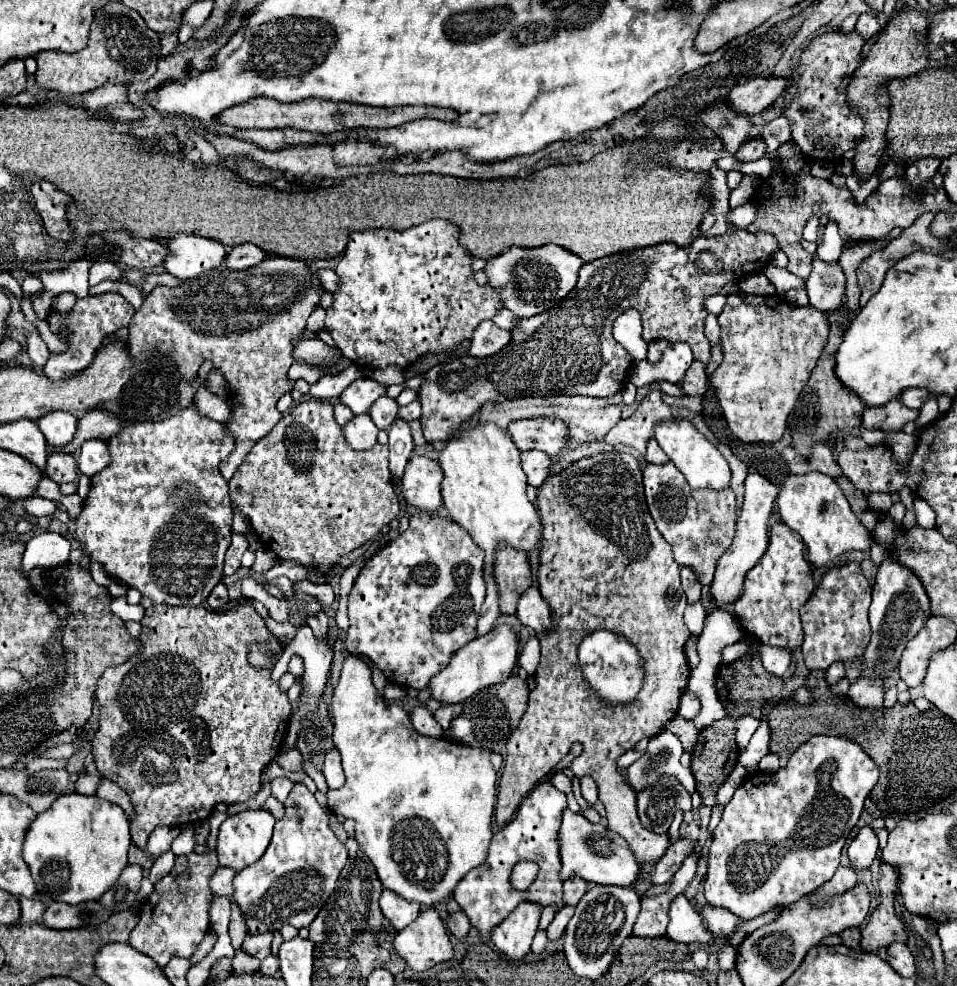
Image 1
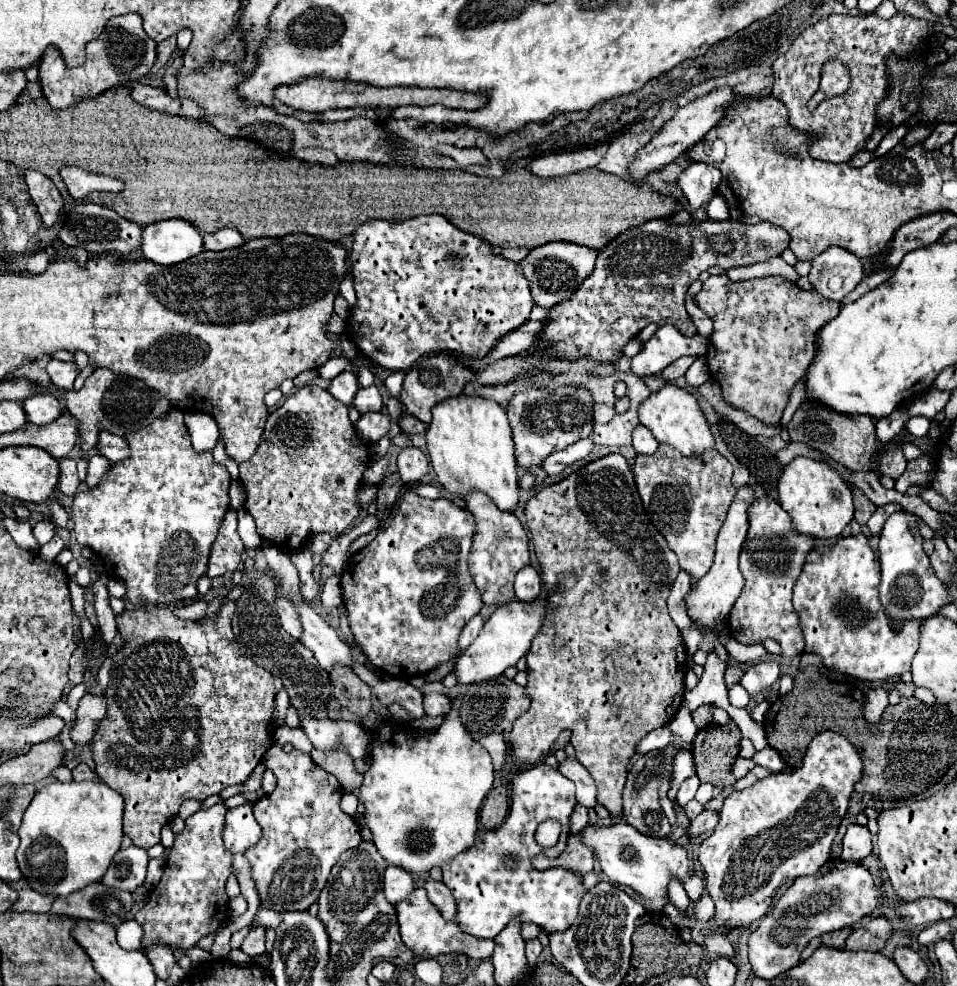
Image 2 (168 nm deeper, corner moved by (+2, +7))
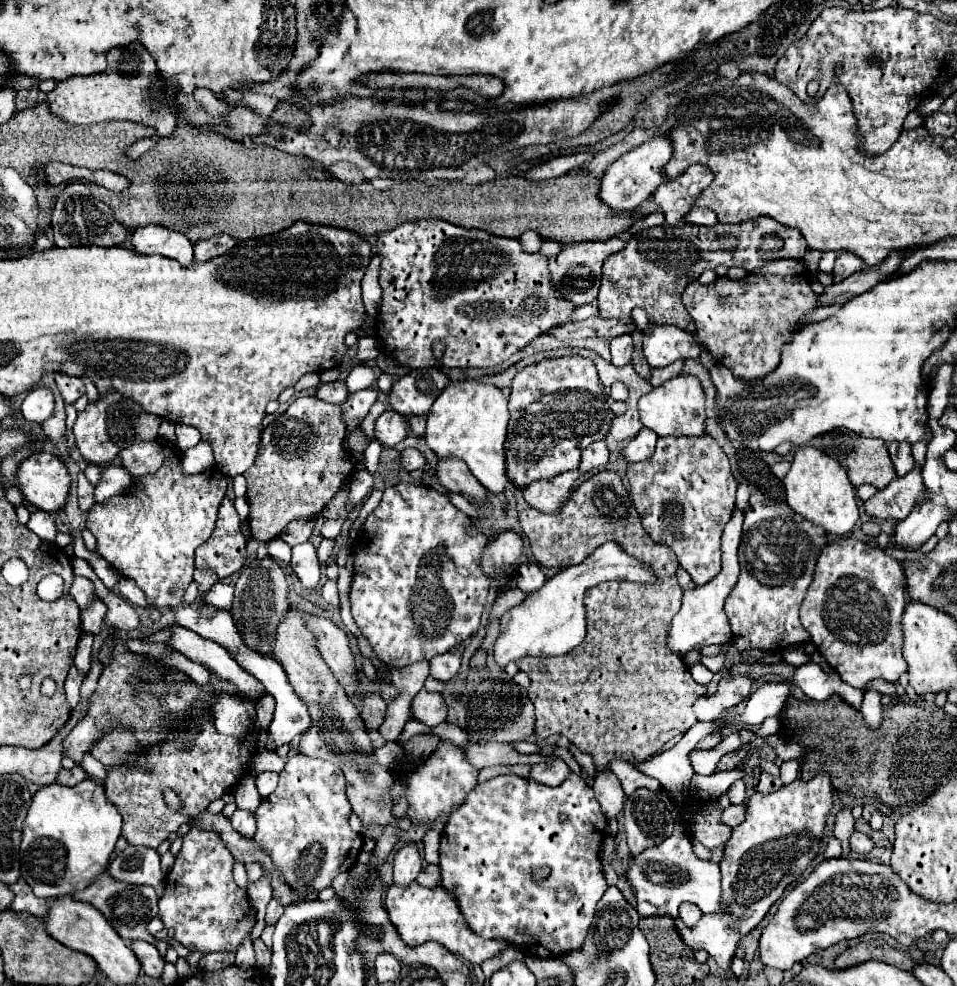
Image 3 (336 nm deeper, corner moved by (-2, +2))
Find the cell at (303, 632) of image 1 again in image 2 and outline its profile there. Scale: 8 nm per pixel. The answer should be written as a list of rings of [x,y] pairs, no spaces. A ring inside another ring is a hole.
[[[332,574],[324,584],[322,584],[322,592],[320,592],[322,604],[326,610],[334,610],[340,606],[342,602],[342,594],[340,594],[340,574]]]

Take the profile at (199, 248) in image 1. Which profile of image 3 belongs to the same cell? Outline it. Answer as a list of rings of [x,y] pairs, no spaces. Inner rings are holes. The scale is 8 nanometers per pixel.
[[[146,225],[132,233],[132,245],[140,255],[162,255],[176,259],[182,267],[194,261],[194,245],[178,231],[162,225]]]

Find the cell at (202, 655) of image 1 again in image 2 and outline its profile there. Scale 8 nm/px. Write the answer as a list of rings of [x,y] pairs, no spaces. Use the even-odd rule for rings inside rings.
[[[230,602],[222,608],[222,612],[214,618],[202,618],[202,620],[178,620],[174,616],[172,606],[154,606],[150,610],[144,608],[132,608],[124,610],[116,616],[118,632],[124,638],[124,646],[114,656],[114,664],[110,670],[110,684],[106,688],[106,700],[108,700],[108,714],[100,722],[100,728],[92,740],[92,754],[96,762],[96,772],[110,788],[120,792],[124,796],[124,834],[132,838],[132,842],[140,848],[150,848],[160,842],[160,830],[164,824],[168,824],[170,818],[178,814],[178,808],[184,800],[196,798],[206,800],[212,794],[220,794],[228,786],[236,786],[248,780],[250,772],[262,762],[266,750],[272,746],[272,714],[274,714],[274,676],[256,666],[250,658],[242,656],[236,638],[232,634],[232,614],[236,604]]]

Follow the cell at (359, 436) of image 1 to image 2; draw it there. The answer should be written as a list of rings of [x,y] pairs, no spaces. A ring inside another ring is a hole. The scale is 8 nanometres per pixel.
[[[368,412],[356,422],[356,432],[366,440],[368,444],[378,442],[380,438],[388,436],[390,430],[390,418],[384,412]]]

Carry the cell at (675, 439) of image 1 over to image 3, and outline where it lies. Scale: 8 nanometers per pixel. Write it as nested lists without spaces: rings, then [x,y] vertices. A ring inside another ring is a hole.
[[[680,375],[670,379],[666,385],[654,387],[648,395],[638,401],[640,421],[644,427],[652,429],[658,437],[682,437],[706,435],[706,409],[704,409],[704,391],[700,381],[692,375]]]

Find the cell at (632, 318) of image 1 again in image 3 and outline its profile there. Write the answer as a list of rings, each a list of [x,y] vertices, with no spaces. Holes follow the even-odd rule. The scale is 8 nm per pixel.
[[[630,335],[614,337],[610,341],[610,351],[614,365],[628,365],[632,361],[632,337]]]

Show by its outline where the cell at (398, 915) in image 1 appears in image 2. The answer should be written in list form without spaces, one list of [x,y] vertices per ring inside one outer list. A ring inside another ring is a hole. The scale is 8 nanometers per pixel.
[[[388,866],[384,872],[384,894],[390,904],[406,900],[408,894],[414,890],[414,878],[404,868]]]

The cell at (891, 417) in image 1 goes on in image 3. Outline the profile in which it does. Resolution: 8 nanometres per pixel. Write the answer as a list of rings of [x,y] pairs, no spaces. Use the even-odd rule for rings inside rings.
[[[892,441],[888,443],[888,453],[890,453],[890,459],[896,467],[896,473],[902,477],[906,475],[912,467],[914,467],[914,457],[912,457],[912,451],[910,451],[910,443],[908,441]]]

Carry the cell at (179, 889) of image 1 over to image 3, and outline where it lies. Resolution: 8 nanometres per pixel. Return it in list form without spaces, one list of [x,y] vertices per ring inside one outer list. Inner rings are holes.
[[[192,825],[182,837],[184,845],[176,855],[172,871],[166,875],[164,895],[158,901],[158,917],[164,927],[174,929],[174,939],[190,951],[236,951],[242,937],[256,923],[256,913],[248,895],[234,885],[234,855],[224,845],[218,831]]]

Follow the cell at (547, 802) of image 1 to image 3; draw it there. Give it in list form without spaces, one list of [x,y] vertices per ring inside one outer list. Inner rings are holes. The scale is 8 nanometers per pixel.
[[[572,773],[558,787],[518,775],[498,775],[480,783],[474,793],[466,797],[466,805],[448,819],[440,841],[442,887],[456,901],[468,929],[478,937],[504,939],[538,957],[560,957],[582,945],[596,903],[608,889],[602,877],[600,859],[596,859],[604,827],[606,817],[602,815],[592,789],[578,773]],[[560,815],[566,815],[568,819],[560,823]],[[544,865],[550,867],[550,877],[534,881],[532,873]]]

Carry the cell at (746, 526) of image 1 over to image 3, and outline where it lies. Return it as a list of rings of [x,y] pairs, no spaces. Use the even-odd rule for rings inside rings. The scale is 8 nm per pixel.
[[[734,509],[732,519],[728,521],[728,525],[722,533],[722,571],[720,571],[720,575],[702,587],[684,591],[682,607],[674,615],[674,621],[672,621],[670,633],[668,633],[668,645],[670,645],[670,649],[674,649],[674,653],[684,655],[692,649],[700,649],[704,645],[714,645],[714,643],[724,645],[732,639],[732,629],[730,629],[730,621],[724,611],[724,603],[730,597],[732,589],[736,587],[738,575],[740,575],[740,565],[738,565],[736,553],[738,553],[740,539],[742,539],[742,525],[744,525],[744,511]]]

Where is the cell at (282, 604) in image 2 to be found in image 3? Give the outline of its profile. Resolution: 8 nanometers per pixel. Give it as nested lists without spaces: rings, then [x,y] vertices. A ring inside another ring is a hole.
[[[304,613],[304,623],[306,623],[308,631],[314,635],[314,643],[318,647],[324,663],[330,667],[332,675],[346,689],[348,697],[356,697],[360,691],[354,681],[356,661],[354,661],[354,653],[350,649],[348,635],[342,629],[338,629],[330,619],[318,617],[312,613]]]

